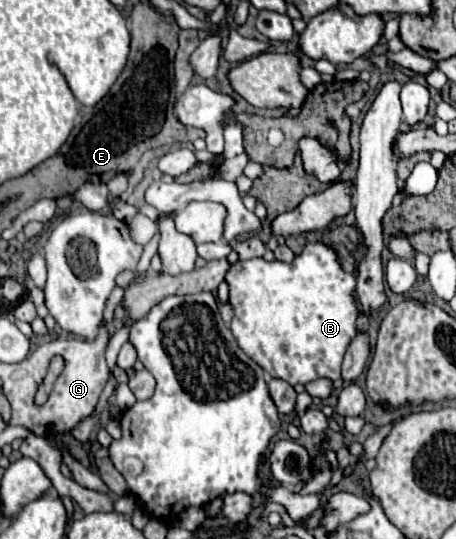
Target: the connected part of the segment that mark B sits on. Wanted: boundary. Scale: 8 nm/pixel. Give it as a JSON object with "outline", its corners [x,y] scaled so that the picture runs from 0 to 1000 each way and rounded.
{"outline":[[[673,451],[664,469],[643,488],[546,481],[507,492],[493,521],[502,525],[502,558],[515,570],[515,592],[507,596],[507,618],[524,644],[572,677],[594,699],[621,703],[638,714],[669,714],[678,707],[717,699],[743,703],[752,659],[779,622],[783,573],[774,558],[779,510],[757,506],[735,477],[735,466],[708,451]]]}

